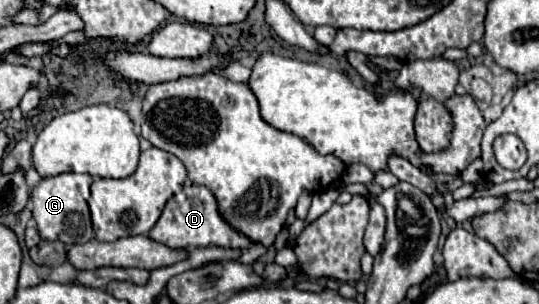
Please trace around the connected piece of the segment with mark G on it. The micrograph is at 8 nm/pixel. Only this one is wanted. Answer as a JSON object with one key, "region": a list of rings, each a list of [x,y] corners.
{"region":[[[57,174],[51,178],[43,178],[31,194],[33,200],[33,218],[37,222],[39,236],[43,240],[61,240],[67,246],[73,244],[85,244],[93,238],[93,228],[91,228],[91,216],[89,216],[89,206],[87,199],[90,197],[90,187],[92,177],[88,174]]]}

